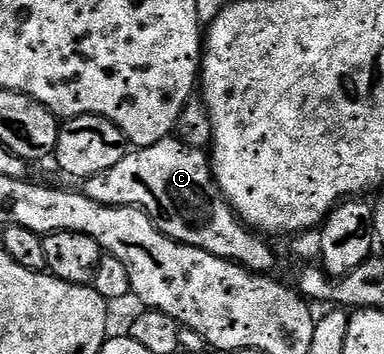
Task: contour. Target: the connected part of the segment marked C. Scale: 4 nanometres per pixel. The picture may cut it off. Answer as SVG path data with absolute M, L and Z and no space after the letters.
M180 138L130 150L123 162L115 162L111 170L103 170L103 174L84 181L83 191L87 198L95 198L100 204L143 210L153 225L173 240L207 250L251 272L269 274L277 264L276 254L269 249L270 241L246 228L229 207L213 177L210 153L185 144Z

